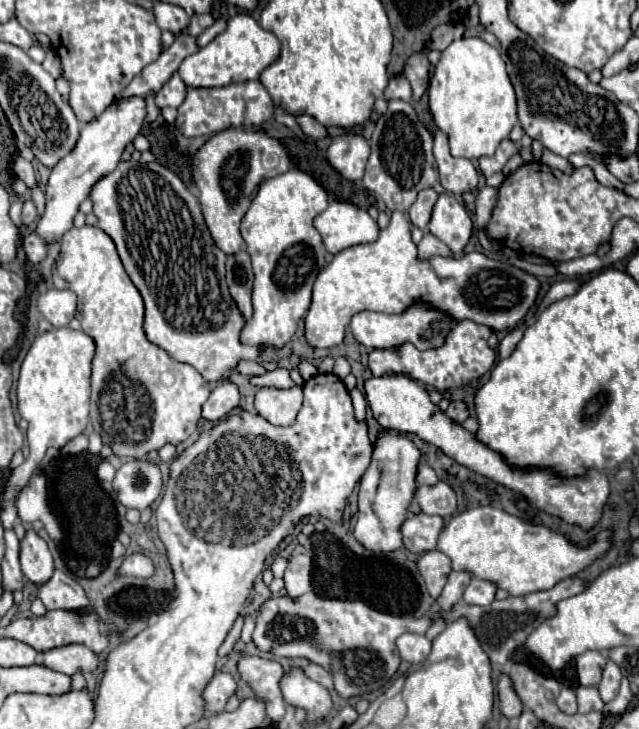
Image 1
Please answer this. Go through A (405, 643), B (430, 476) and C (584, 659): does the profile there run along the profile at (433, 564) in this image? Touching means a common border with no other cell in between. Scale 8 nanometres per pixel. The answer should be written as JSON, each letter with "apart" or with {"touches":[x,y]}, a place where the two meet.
{"A":"apart","B":"apart","C":"apart"}

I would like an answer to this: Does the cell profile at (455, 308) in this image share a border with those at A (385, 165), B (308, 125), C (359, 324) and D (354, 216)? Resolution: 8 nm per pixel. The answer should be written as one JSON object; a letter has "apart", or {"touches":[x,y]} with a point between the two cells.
{"A":{"touches":[398,210]},"B":"apart","C":{"touches":[403,312]},"D":{"touches":[359,243]}}

